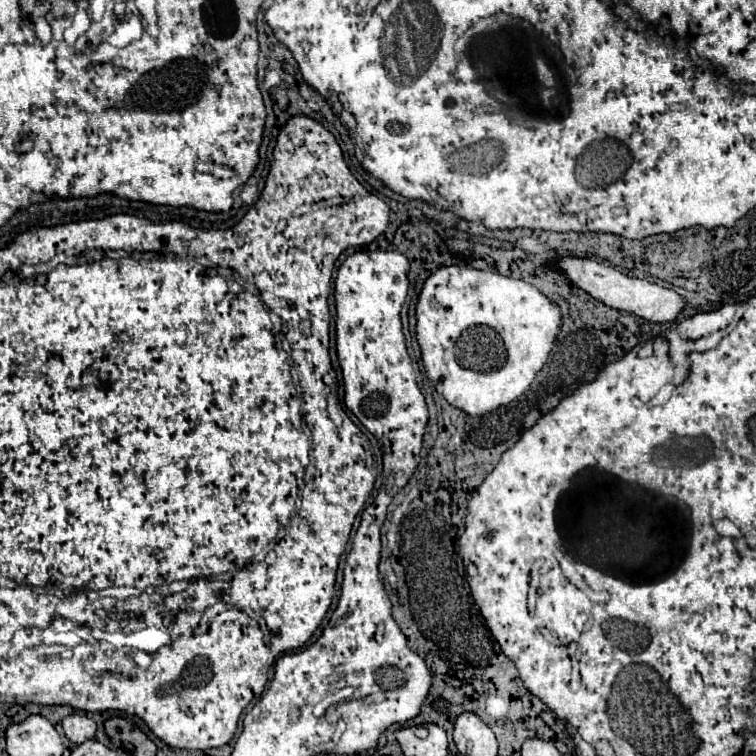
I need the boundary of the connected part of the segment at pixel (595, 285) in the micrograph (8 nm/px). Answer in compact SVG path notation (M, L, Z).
M566 257L566 259L560 259L556 263L556 267L566 271L566 275L570 277L570 281L574 285L578 285L580 289L584 289L588 295L602 301L604 305L632 313L632 315L642 317L642 319L652 321L652 323L672 323L682 313L682 309L686 305L686 301L674 289L666 289L666 287L662 287L658 283L650 283L646 279L626 277L620 271L616 271L614 267L598 263L594 259Z

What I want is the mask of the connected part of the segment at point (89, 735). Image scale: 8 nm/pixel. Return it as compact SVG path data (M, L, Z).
M74 713L74 715L66 717L62 721L62 729L74 745L80 745L80 743L96 737L96 721L84 713Z

